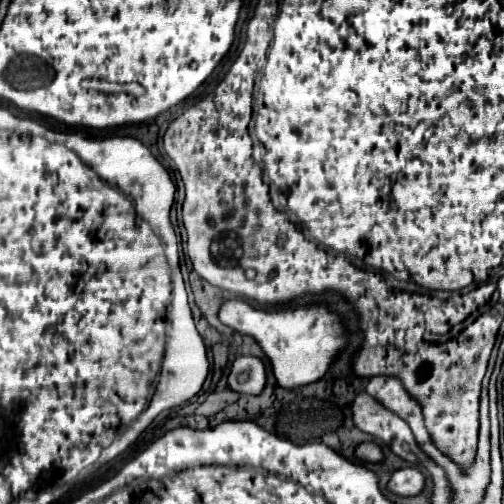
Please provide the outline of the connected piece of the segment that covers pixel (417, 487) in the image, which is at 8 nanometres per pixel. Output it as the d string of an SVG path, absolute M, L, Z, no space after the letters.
M402 468L392 474L392 480L388 484L388 490L400 496L416 496L424 490L426 476L418 468Z

